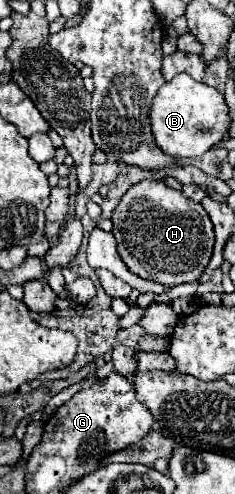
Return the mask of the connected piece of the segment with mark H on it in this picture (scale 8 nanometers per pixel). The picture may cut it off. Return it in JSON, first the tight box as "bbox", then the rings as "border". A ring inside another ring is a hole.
{"bbox":[112,179,214,287],"border":[[[144,179],[136,185],[132,185],[120,203],[116,205],[112,213],[112,235],[116,237],[118,245],[118,255],[122,257],[124,265],[138,277],[150,279],[156,283],[162,283],[164,287],[174,287],[182,283],[194,283],[202,277],[204,269],[210,263],[212,257],[212,247],[214,247],[214,231],[212,231],[212,221],[204,207],[188,197],[184,197],[182,191],[176,191],[168,187],[164,181],[154,181],[154,179]]]}

